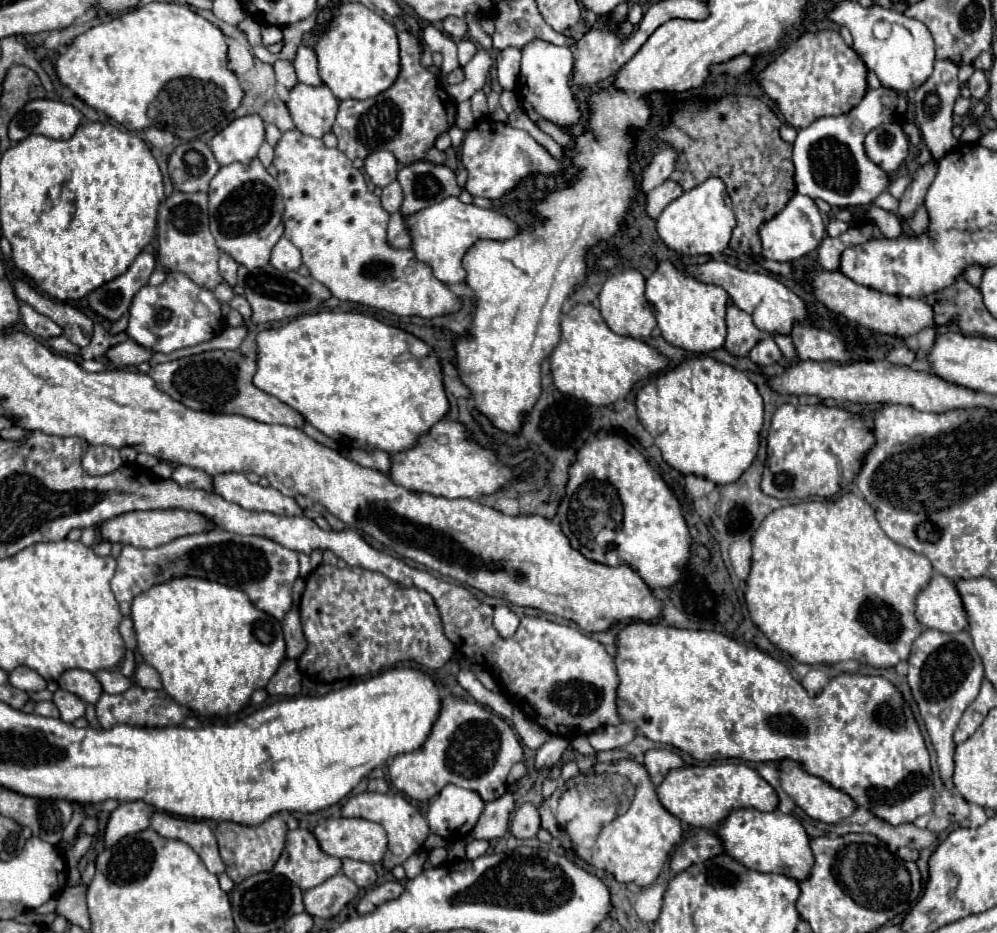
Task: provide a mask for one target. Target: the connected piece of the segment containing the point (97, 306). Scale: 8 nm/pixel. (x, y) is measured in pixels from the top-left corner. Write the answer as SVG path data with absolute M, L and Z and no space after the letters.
M142 251L124 275L104 283L102 287L94 289L88 295L90 309L108 319L110 323L116 323L128 311L134 293L148 283L154 265L156 265L154 257Z

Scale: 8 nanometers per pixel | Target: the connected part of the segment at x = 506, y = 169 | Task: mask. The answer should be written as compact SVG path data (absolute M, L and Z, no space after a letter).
M480 119L466 133L462 143L462 163L468 169L466 191L474 197L500 199L514 191L528 175L542 173L546 177L562 175L562 165L524 129L514 129L506 123Z

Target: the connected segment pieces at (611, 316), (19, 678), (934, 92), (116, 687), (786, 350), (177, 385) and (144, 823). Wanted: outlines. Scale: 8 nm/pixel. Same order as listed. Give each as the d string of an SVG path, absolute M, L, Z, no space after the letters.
M620 269L604 281L604 287L598 295L600 311L602 311L606 325L614 333L634 337L634 339L648 339L652 335L652 331L656 329L656 317L644 297L644 283L646 281L644 281L642 273L636 269Z
M18 667L10 673L10 683L26 693L36 693L36 691L42 691L46 689L46 681L34 673L32 669L26 669L26 667Z
M938 59L934 63L934 73L930 75L930 79L916 89L916 97L914 97L916 121L920 125L922 137L926 141L926 147L939 160L940 157L944 157L946 153L950 153L958 145L958 141L952 135L952 127L954 127L952 109L954 109L954 103L956 103L958 95L960 95L960 87L958 87L958 65L952 63L952 61L946 61L946 59Z
M96 671L94 675L98 677L106 693L124 693L132 685L132 681L124 677L120 671Z
M774 333L772 337L774 337L776 345L780 347L780 351L784 353L784 357L786 357L788 361L798 361L798 357L796 357L796 353L794 353L794 345L792 345L792 339L790 339L790 335L782 335L782 333Z
M216 349L216 351L204 351L198 355L154 365L148 375L154 379L160 391L184 403L190 409L210 411L210 413L238 413L262 423L282 423L282 425L302 429L302 425L306 423L304 417L292 407L288 407L286 403L278 401L278 397L258 389L252 383L254 373L256 369L246 361L246 357L240 351Z
M144 801L120 803L108 819L104 831L104 847L114 847L122 837L144 831L150 825L150 807Z

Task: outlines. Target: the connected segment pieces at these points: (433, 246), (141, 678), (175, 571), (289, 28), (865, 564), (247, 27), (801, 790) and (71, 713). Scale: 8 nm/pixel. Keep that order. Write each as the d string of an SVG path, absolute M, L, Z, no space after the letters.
M448 197L438 205L430 205L406 217L406 225L412 233L412 249L416 253L416 259L430 263L434 275L442 283L464 283L466 269L462 269L462 257L466 255L466 249L470 249L470 245L474 245L476 241L506 241L520 233L520 227L510 217L492 209L464 205L458 197Z
M140 663L134 671L134 683L144 687L144 689L162 689L162 683L160 683L160 675L154 667L146 665L146 663Z
M222 529L178 537L154 549L136 549L132 545L124 545L118 557L116 573L112 577L112 591L120 603L120 611L130 615L132 599L138 593L150 589L156 583L184 575L194 575L242 589L250 595L250 601L260 611L282 621L284 615L292 609L292 585L298 579L298 553L266 537L246 537Z
M316 13L312 17L308 17L308 19L304 19L304 21L298 21L294 25L286 25L282 29L282 33L284 33L284 47L278 53L280 59L290 61L290 63L294 61L296 51L302 45L302 35L304 35L304 31L310 31L314 27L314 21L316 21Z
M846 493L838 497L836 501L812 501L812 503L800 503L800 505L788 505L772 511L752 537L752 571L746 583L746 603L752 621L760 627L760 631L782 651L788 651L796 661L808 663L808 665L834 665L838 661L850 661L856 659L864 665L876 667L876 669L888 669L896 667L900 661L908 661L910 657L910 645L916 641L918 633L922 633L922 625L918 625L918 619L914 617L914 597L918 597L918 589L930 581L934 569L930 561L924 555L918 555L902 545L896 545L892 539L886 537L886 533L880 529L874 509L858 495Z
M246 17L242 23L238 23L238 29L246 33L250 45L260 45L260 25L252 17Z
M782 761L780 763L780 785L782 789L794 799L794 803L812 819L822 821L822 823L840 823L842 819L850 817L856 811L856 803L852 801L852 797L836 787L832 787L830 783L826 783L824 779L810 775L798 761Z
M58 689L54 693L54 705L60 709L60 719L66 721L66 723L72 723L78 717L84 717L86 703L80 697L76 697L74 693L68 693L64 689Z

